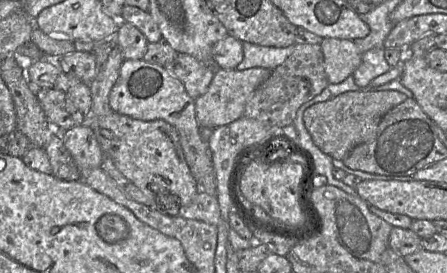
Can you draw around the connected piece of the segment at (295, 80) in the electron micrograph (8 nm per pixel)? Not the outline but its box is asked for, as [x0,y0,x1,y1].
[243,43,328,127]

